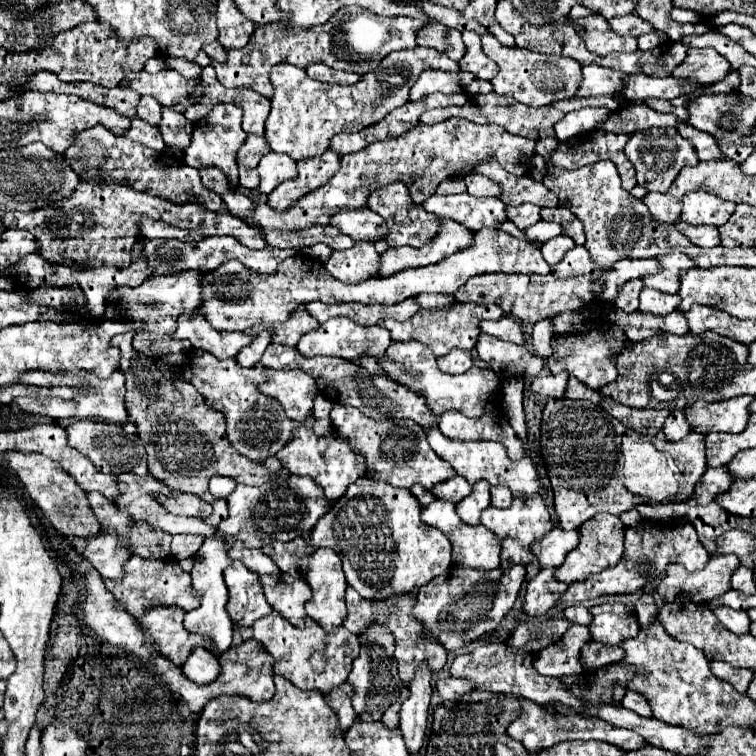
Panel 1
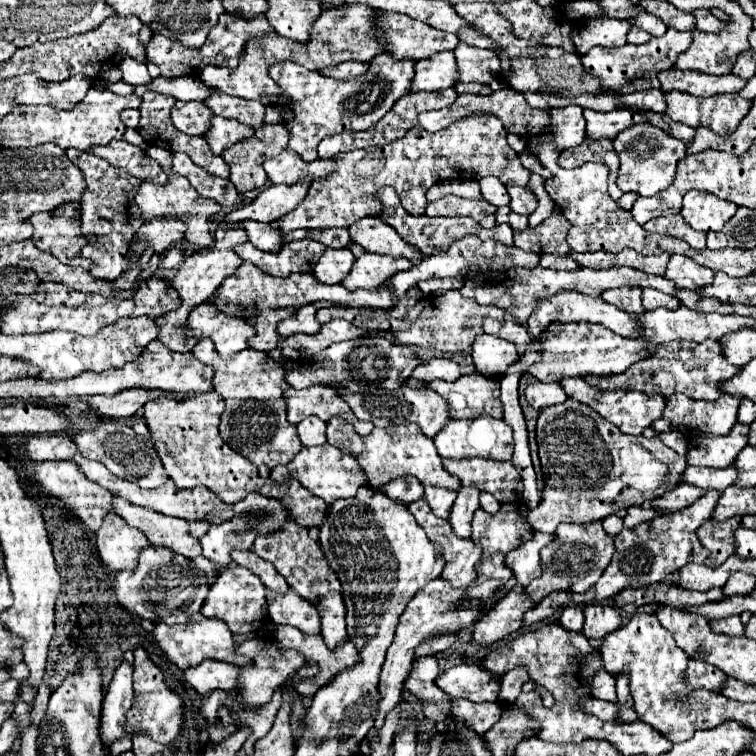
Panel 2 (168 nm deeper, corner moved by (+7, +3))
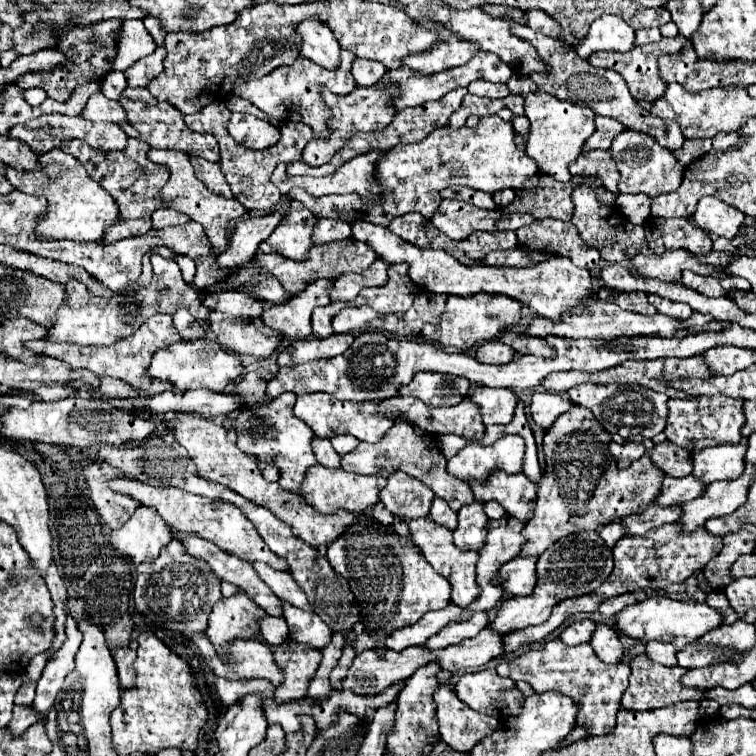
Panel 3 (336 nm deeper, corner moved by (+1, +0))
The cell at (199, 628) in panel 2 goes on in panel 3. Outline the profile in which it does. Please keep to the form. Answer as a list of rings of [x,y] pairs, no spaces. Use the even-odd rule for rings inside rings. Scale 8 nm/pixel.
[[[200,633],[200,635],[194,635],[190,637],[192,645],[196,647],[198,655],[206,661],[206,665],[212,669],[212,673],[216,677],[220,675],[242,675],[242,677],[264,677],[268,679],[272,685],[278,685],[282,681],[282,673],[278,671],[276,663],[272,661],[272,649],[262,643],[262,641],[242,641],[242,639],[234,639],[228,643],[228,659],[224,661],[218,653],[216,653],[216,647],[210,643],[208,635],[206,633]]]

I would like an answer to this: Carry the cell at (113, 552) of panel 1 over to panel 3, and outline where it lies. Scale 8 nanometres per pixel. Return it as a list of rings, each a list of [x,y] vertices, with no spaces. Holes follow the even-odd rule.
[[[138,507],[120,529],[110,533],[110,545],[134,565],[150,563],[170,541],[168,525],[150,507]]]

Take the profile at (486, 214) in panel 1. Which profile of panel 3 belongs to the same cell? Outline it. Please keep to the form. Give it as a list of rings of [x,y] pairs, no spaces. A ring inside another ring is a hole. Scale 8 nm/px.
[[[442,199],[438,211],[432,217],[434,227],[446,233],[450,239],[464,239],[472,231],[496,231],[496,221],[502,217],[500,209],[480,209],[464,201]]]

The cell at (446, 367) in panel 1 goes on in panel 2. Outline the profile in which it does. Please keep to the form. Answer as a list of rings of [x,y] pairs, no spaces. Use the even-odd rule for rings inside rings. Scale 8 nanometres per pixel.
[[[432,358],[426,364],[414,368],[414,372],[406,384],[410,388],[426,388],[426,384],[436,380],[436,378],[452,382],[452,380],[458,380],[460,376],[462,376],[460,366],[456,362],[446,360],[446,358]]]

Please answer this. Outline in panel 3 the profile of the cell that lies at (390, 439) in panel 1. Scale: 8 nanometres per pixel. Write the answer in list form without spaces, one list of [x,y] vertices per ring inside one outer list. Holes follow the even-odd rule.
[[[408,421],[394,423],[378,443],[374,443],[374,445],[360,443],[354,451],[342,455],[342,467],[346,471],[354,471],[354,473],[362,473],[362,475],[382,475],[382,477],[388,477],[396,471],[404,471],[404,473],[416,477],[418,481],[422,481],[424,485],[428,485],[438,497],[448,501],[448,505],[454,511],[458,511],[466,503],[474,501],[470,485],[462,479],[452,477],[446,471],[446,459],[444,459],[442,451],[438,449],[436,439],[430,433],[422,431],[418,425],[412,425]]]

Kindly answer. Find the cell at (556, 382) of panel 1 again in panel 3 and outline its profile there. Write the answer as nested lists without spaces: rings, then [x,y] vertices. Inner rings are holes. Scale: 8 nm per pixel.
[[[542,391],[542,393],[532,395],[530,413],[532,413],[532,419],[542,429],[548,429],[556,421],[556,417],[570,411],[570,407],[572,407],[572,403],[570,403],[570,399],[566,395]]]

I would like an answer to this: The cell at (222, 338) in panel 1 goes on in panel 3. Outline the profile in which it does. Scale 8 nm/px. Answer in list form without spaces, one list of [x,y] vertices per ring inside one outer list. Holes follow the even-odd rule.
[[[210,311],[208,325],[220,347],[238,355],[266,359],[282,341],[278,331],[266,327],[260,317],[228,317],[220,311]]]

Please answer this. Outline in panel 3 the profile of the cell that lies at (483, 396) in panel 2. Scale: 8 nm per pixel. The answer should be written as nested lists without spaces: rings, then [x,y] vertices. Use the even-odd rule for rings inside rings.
[[[476,387],[468,399],[480,407],[484,425],[492,423],[510,423],[518,397],[510,389],[490,389],[490,387]]]

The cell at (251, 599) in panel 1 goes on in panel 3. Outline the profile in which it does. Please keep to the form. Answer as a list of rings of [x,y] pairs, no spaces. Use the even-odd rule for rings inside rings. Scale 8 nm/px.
[[[238,589],[236,595],[224,597],[212,607],[208,617],[208,629],[212,643],[230,643],[230,639],[256,639],[260,635],[258,621],[266,617],[266,611],[250,599],[250,595]]]

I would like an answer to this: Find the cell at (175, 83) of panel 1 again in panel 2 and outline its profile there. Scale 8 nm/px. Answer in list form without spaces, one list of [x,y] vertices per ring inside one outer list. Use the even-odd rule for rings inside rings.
[[[124,60],[124,64],[120,64],[120,70],[122,70],[122,80],[128,84],[140,86],[140,84],[150,82],[146,64],[136,64],[136,60]]]

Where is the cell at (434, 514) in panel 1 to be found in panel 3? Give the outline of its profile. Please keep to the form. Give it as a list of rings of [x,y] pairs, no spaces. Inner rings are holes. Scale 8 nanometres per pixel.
[[[424,515],[424,517],[418,517],[418,519],[410,519],[408,521],[408,527],[410,527],[410,533],[414,537],[414,543],[420,545],[424,557],[428,559],[428,563],[440,573],[444,575],[450,585],[452,585],[452,603],[460,605],[460,607],[468,607],[470,601],[474,601],[478,595],[480,595],[480,587],[476,583],[476,575],[474,575],[474,567],[476,567],[476,561],[478,561],[478,553],[476,551],[462,551],[454,545],[452,541],[452,531],[440,523],[434,523],[430,519],[430,515]]]

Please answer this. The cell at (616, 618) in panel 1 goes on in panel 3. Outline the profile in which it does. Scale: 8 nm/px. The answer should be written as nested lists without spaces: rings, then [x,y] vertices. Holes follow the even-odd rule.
[[[596,625],[594,633],[592,633],[592,639],[590,639],[590,645],[594,647],[596,655],[604,661],[604,663],[618,663],[624,655],[624,649],[618,641],[618,635],[616,635],[616,629],[612,629],[610,625]]]

